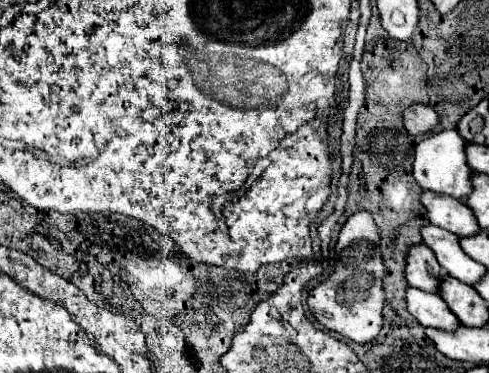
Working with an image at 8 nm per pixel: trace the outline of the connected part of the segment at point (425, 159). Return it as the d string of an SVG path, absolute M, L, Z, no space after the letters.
M456 129L440 131L440 133L434 133L434 135L422 139L416 145L414 163L412 163L412 175L414 175L416 183L426 191L444 193L444 195L456 197L460 201L466 199L470 195L470 191L472 191L472 185L468 181L472 169L470 169L470 165L466 161L464 147L466 147L466 141L458 135Z

